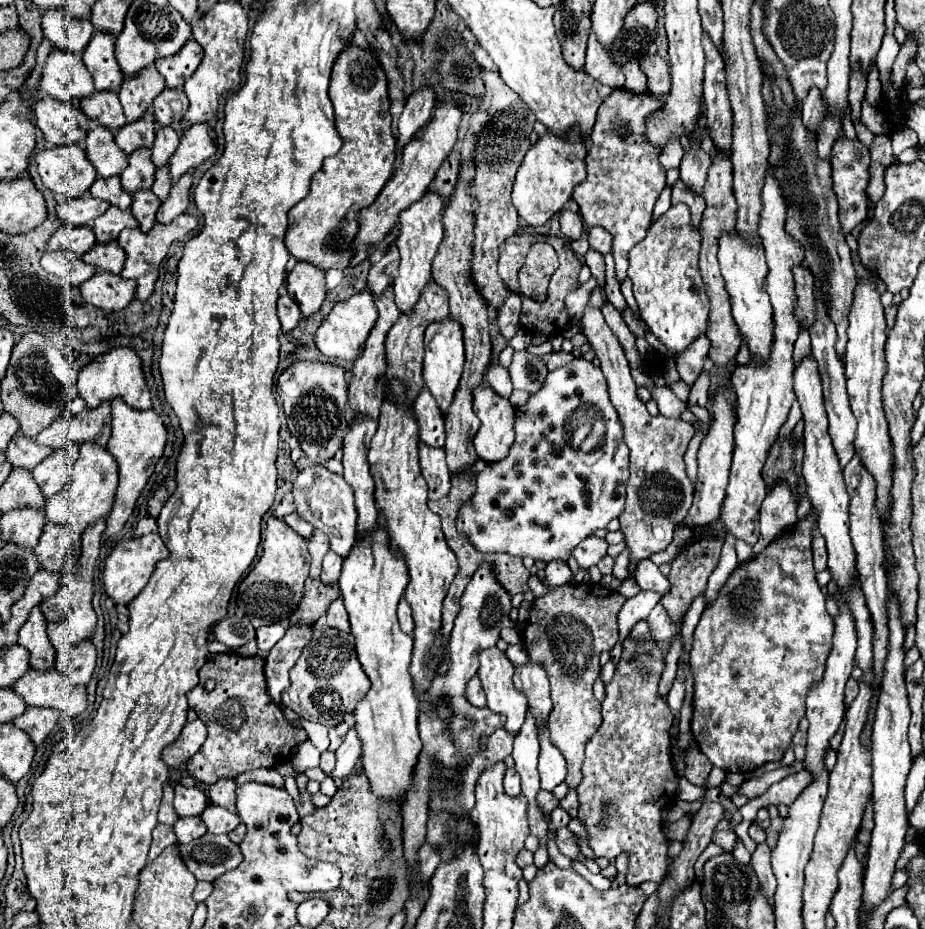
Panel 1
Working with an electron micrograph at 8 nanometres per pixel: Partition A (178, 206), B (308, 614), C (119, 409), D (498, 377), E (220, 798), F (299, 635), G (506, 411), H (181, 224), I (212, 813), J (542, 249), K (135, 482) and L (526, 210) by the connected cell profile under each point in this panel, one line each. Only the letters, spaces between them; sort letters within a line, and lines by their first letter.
A
B
C K
D
E
F
G
H
I
J
L

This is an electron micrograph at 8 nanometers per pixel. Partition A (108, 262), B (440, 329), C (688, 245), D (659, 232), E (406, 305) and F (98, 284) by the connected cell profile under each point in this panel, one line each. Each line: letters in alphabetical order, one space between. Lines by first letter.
A
B
C D
E
F

